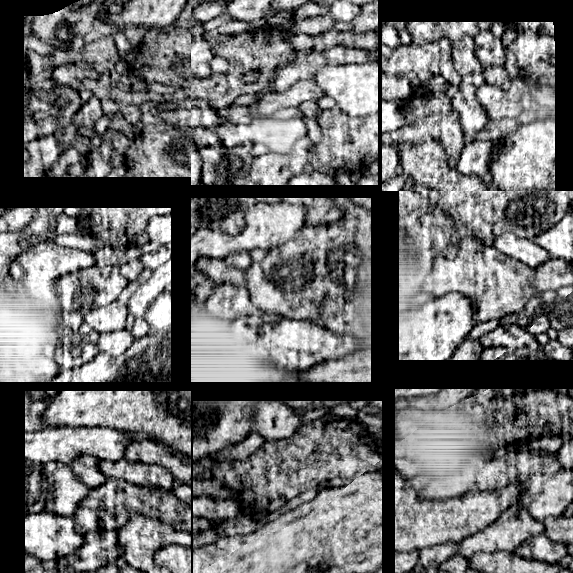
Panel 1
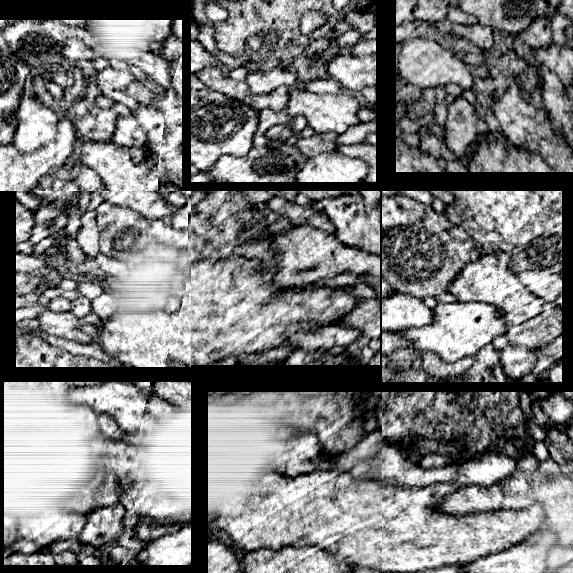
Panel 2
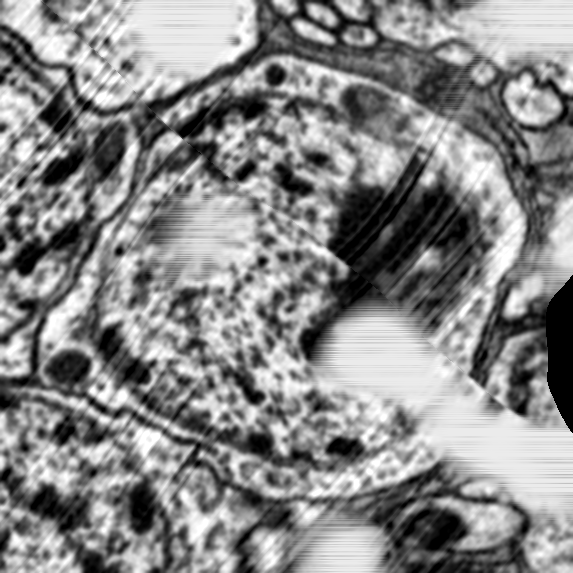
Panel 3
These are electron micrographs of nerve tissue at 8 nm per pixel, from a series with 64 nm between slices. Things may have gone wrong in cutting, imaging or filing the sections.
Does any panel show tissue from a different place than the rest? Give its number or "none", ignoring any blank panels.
3

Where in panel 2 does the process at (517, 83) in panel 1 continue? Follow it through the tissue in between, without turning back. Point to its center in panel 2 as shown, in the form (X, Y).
(563, 61)

